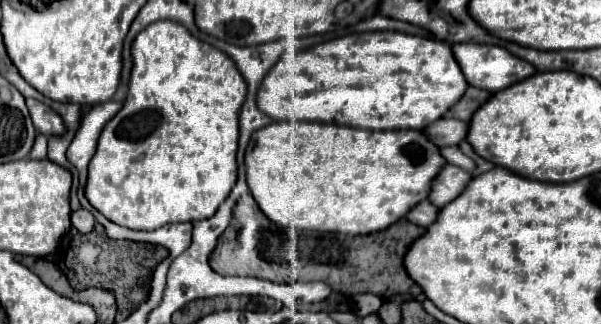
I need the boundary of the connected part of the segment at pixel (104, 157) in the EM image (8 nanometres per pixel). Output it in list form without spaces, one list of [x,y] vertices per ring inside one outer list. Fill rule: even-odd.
[[[158,20],[158,22],[150,24],[148,28],[144,28],[132,44],[132,58],[134,58],[134,68],[132,68],[132,78],[130,78],[130,86],[128,86],[128,98],[126,98],[122,110],[104,126],[104,130],[100,134],[96,154],[88,166],[86,198],[108,220],[112,220],[120,226],[132,228],[132,230],[156,230],[170,222],[196,222],[196,220],[214,216],[214,212],[218,210],[218,204],[222,204],[222,200],[226,200],[226,196],[230,194],[230,188],[234,188],[234,180],[238,178],[238,164],[236,164],[238,136],[240,136],[238,114],[240,114],[240,108],[246,102],[246,94],[248,94],[246,80],[242,78],[242,74],[238,72],[238,68],[230,60],[230,56],[226,56],[222,50],[214,48],[212,44],[202,42],[200,38],[192,36],[188,28],[182,28],[182,24],[174,24],[172,20],[162,20],[162,22]]]

